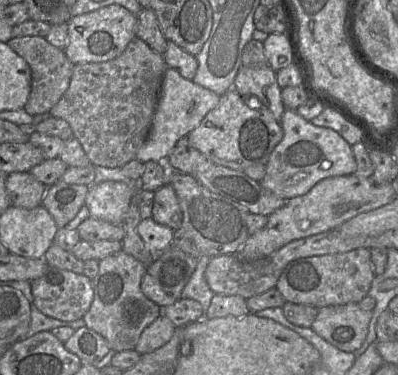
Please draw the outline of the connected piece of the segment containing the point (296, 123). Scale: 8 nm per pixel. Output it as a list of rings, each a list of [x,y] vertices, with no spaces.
[[[292,109],[285,110],[280,124],[284,135],[265,165],[266,174],[260,181],[263,188],[287,201],[308,193],[325,178],[355,174],[352,147],[339,133],[313,125]]]

